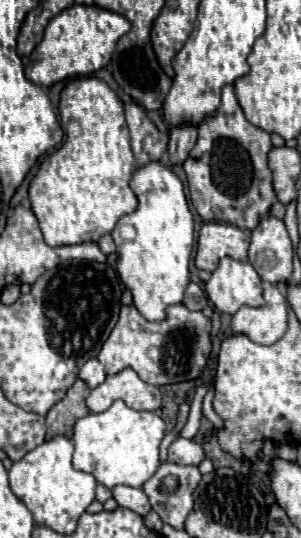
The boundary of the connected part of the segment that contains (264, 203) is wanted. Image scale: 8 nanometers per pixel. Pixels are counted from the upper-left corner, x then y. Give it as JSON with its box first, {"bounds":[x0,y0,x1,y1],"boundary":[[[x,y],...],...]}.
{"bounds":[184,86,276,232],"boundary":[[[226,86],[222,90],[222,104],[220,104],[216,116],[208,118],[206,122],[202,122],[198,126],[198,142],[192,148],[188,160],[184,162],[184,172],[186,172],[188,188],[190,188],[190,200],[204,222],[226,222],[226,224],[252,232],[260,224],[260,220],[270,216],[270,208],[276,202],[276,194],[272,190],[272,172],[268,168],[270,150],[272,150],[270,134],[252,126],[246,120],[244,112],[234,96],[232,86]]]}

